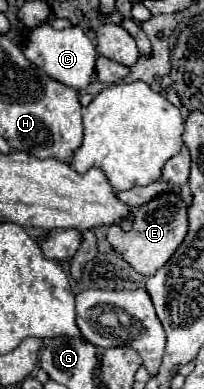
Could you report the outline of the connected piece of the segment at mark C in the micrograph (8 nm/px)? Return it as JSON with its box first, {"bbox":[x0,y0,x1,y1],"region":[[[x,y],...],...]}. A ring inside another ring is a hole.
{"bbox":[18,24,96,90],"region":[[[40,24],[26,32],[26,38],[18,42],[18,48],[22,54],[36,64],[40,70],[44,70],[50,78],[74,88],[82,90],[88,86],[88,82],[94,78],[94,64],[96,64],[96,48],[86,38],[84,30],[80,26],[70,26],[66,30],[56,30],[50,24]]]}

